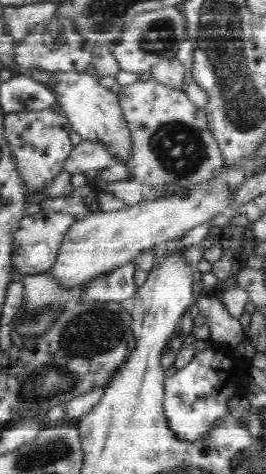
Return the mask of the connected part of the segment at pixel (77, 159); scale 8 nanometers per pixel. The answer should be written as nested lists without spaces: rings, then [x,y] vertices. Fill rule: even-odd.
[[[82,140],[78,145],[73,146],[72,153],[68,155],[62,171],[68,172],[70,175],[95,173],[108,169],[108,167],[114,167],[116,164],[117,161],[113,159],[112,154],[108,153],[105,145],[101,145],[100,142]]]

